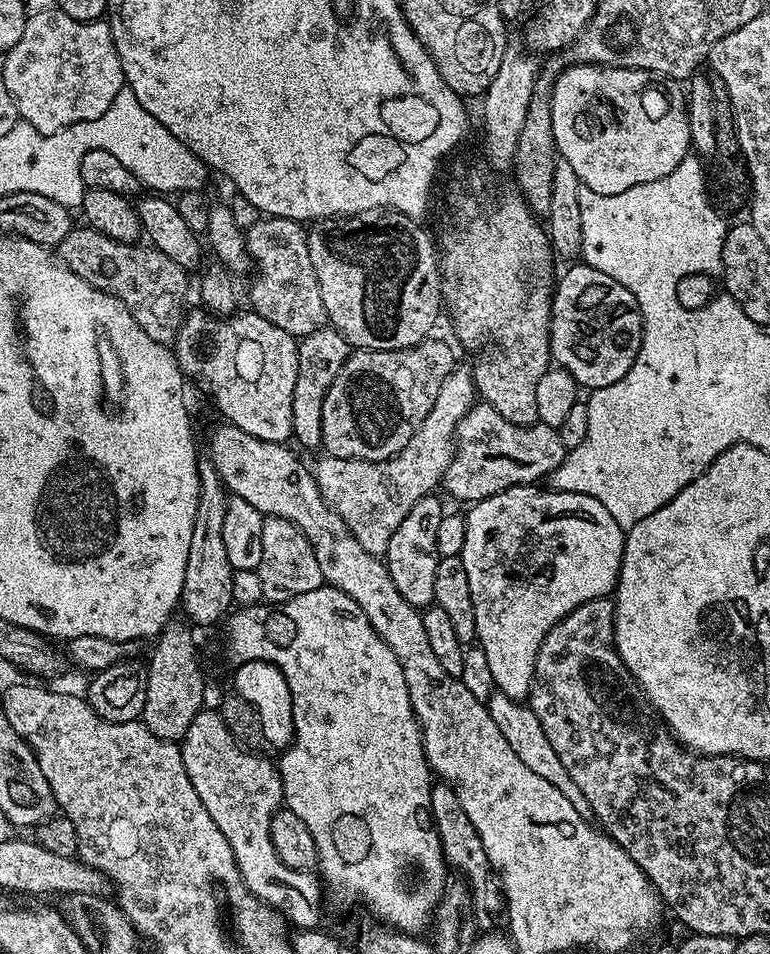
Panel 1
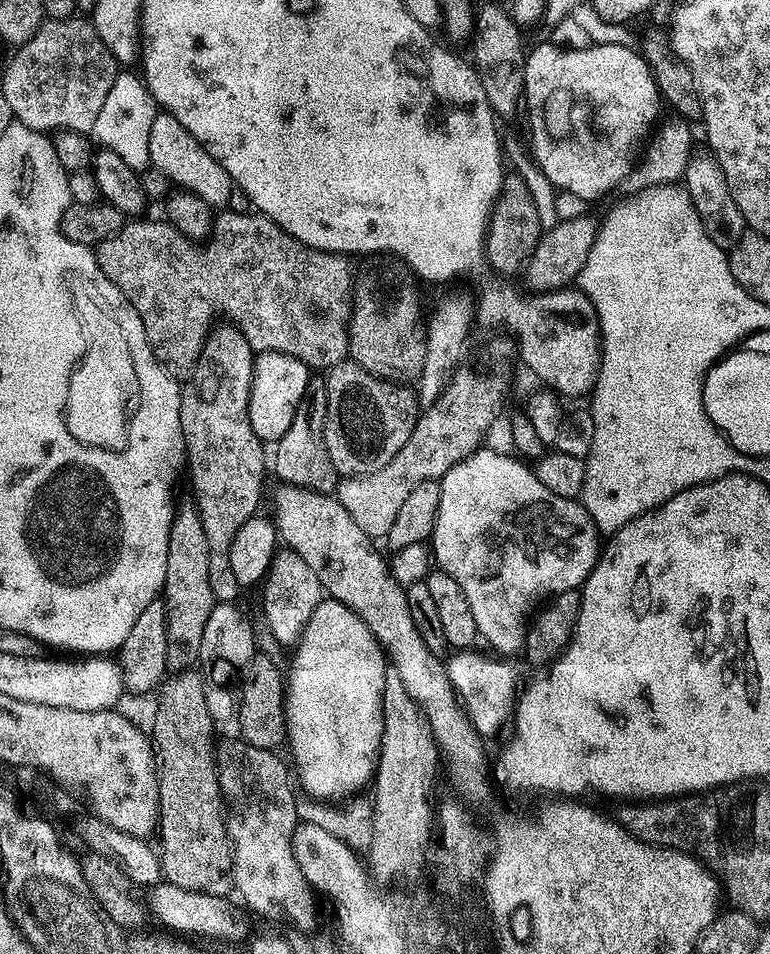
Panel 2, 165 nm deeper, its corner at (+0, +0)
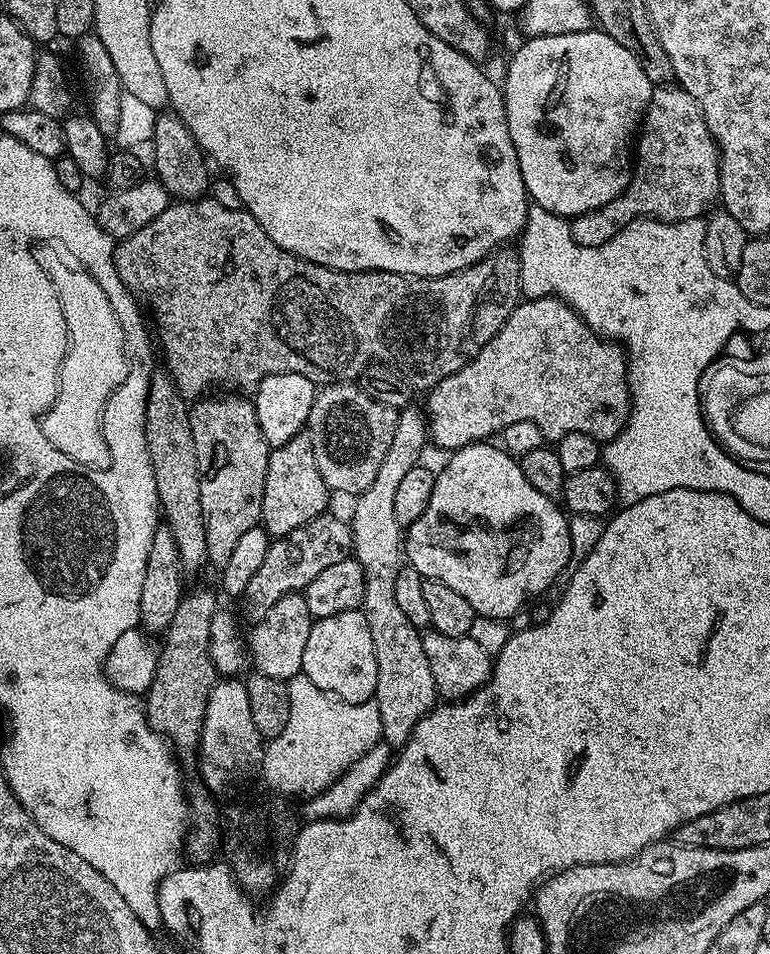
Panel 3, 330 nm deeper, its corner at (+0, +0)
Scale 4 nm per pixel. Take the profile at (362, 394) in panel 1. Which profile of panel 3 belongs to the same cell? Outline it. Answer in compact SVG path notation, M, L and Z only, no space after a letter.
M356 382L323 385L316 393L306 425L308 437L314 442L314 458L318 461L322 482L326 482L333 493L345 492L349 498L359 496L370 486L370 482L374 482L374 474L378 474L378 466L382 466L382 458L386 458L386 450L390 450L390 442L400 417L393 405L377 398L371 391L363 392L358 385Z

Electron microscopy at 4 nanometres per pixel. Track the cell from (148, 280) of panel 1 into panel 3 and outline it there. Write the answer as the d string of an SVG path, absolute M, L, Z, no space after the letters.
M211 198L169 203L168 208L162 210L158 218L154 218L154 222L148 222L134 234L121 239L113 247L112 253L118 278L122 278L122 282L131 290L133 296L143 301L150 316L152 311L152 316L156 319L156 328L160 331L158 348L159 351L160 348L164 351L163 367L178 386L185 400L189 402L203 397L211 389L208 388L211 384L229 384L232 387L229 389L232 390L244 390L240 388L254 390L270 374L293 372L302 374L302 378L310 378L318 386L323 386L355 381L363 377L375 364L387 366L399 372L404 378L413 376L414 379L421 380L425 386L438 384L442 378L462 370L462 366L471 362L478 354L478 350L482 350L482 346L486 346L486 342L490 342L490 338L494 338L494 334L502 330L506 318L510 318L510 314L522 300L520 253L512 246L501 246L496 251L483 256L477 264L445 276L407 276L397 272L343 272L315 264L282 250L282 246L270 242L266 230L262 230L262 226L258 226L256 219L249 212L244 211L243 207L238 210L226 210L226 206L218 206L218 202Z

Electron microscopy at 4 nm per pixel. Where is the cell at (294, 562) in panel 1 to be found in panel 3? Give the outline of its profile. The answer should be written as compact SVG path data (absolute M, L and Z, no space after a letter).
M291 592L278 598L278 603L270 609L270 614L251 625L252 637L249 635L246 640L250 658L252 654L252 660L256 663L255 671L285 682L300 674L304 666L302 654L306 654L306 638L310 638L313 623L314 618L301 593Z

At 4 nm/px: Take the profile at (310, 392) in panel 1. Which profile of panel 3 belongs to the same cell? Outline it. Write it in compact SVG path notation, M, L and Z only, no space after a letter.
M307 431L299 432L290 442L269 451L260 515L260 524L269 537L285 536L290 530L298 530L298 526L306 526L306 522L325 515L329 511L328 496L330 489L322 482L318 461L314 458L314 442Z

